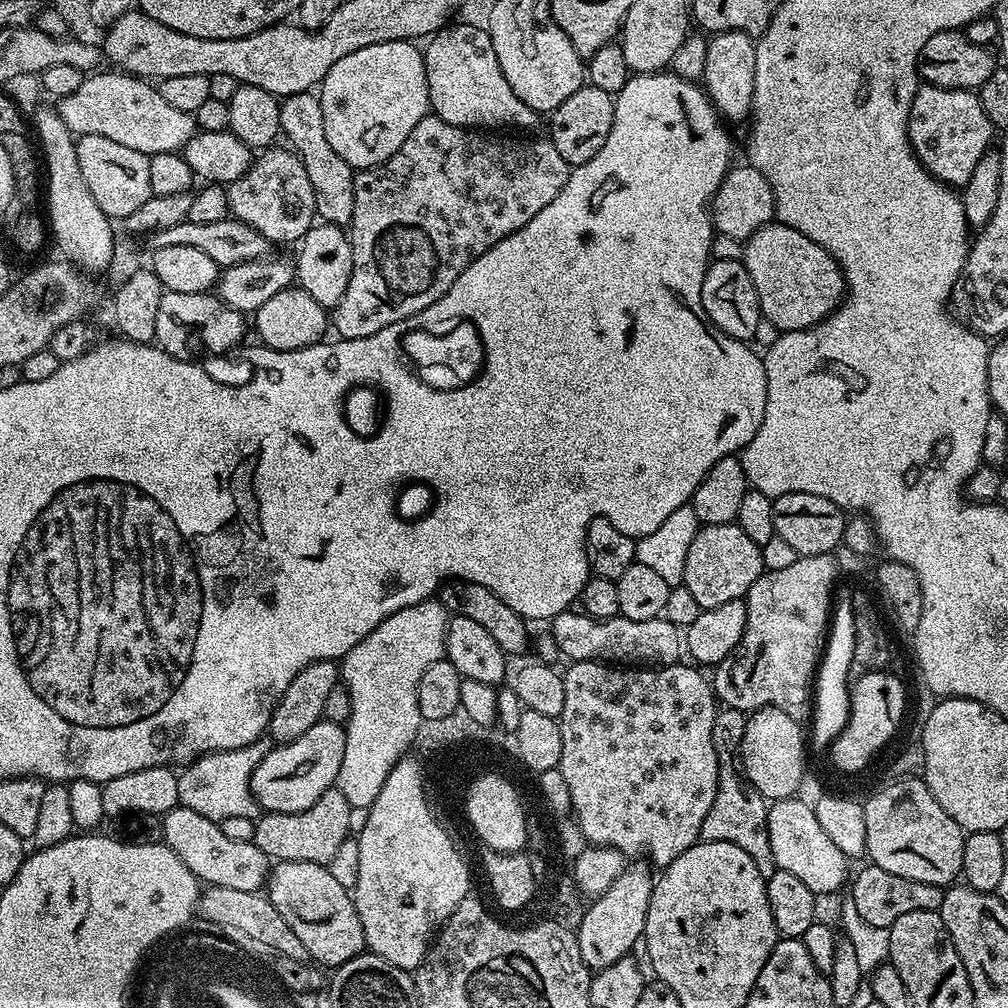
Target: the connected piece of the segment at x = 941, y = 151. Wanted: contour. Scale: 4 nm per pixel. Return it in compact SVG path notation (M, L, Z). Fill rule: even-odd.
M921 83L914 94L908 115L908 140L920 164L935 180L949 186L970 182L974 166L993 147L994 129L975 91L967 88L939 88Z

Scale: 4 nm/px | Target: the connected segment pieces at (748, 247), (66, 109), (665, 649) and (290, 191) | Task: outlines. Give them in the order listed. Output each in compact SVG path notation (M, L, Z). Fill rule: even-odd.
M779 222L764 224L752 231L751 236L744 240L742 262L750 274L750 282L754 282L754 290L758 290L761 317L767 323L769 320L780 332L813 328L818 322L832 315L846 295L844 272L840 269L840 263L825 248L818 246L818 242L810 242L806 234Z
M104 71L85 75L82 86L78 86L74 94L59 97L60 117L73 136L79 138L98 134L150 157L163 152L180 152L186 142L190 142L190 138L196 135L198 129L195 115L174 110L174 106L162 98L159 87L152 85L151 88L147 79L129 76L127 72Z
M583 610L559 612L550 621L552 640L569 661L598 660L617 666L663 666L674 664L682 656L682 632L663 618L634 622L625 616L595 620ZM681 652L681 656L680 656Z
M273 146L265 148L253 159L251 166L234 183L227 185L228 211L235 219L240 220L246 226L258 230L273 245L292 244L303 240L305 234L312 229L317 219L316 203L314 202L314 189L310 186L310 178L306 178L304 161L296 155L295 151L287 147Z

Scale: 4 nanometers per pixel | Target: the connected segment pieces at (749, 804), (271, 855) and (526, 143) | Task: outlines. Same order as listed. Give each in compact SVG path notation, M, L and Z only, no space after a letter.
M721 707L714 718L714 750L718 754L720 769L718 770L718 794L714 794L714 806L710 806L710 814L706 814L706 822L702 822L701 837L714 842L730 842L738 846L738 850L746 850L750 858L758 866L765 878L776 873L774 850L770 850L770 834L768 833L768 805L758 790L754 790L751 782L744 777L740 766L740 739L746 730L748 716L733 708Z
M333 786L322 794L322 798L318 798L318 802L314 802L314 806L301 812L264 812L255 821L254 843L272 862L314 862L327 866L338 851L338 846L349 839L352 810L347 791L343 787Z
M427 114L414 126L409 137L389 160L382 161L373 168L364 168L355 173L354 214L350 225L352 241L350 286L346 286L346 294L342 294L342 298L330 312L330 324L334 332L337 332L335 335L339 339L366 338L370 334L378 334L378 330L386 330L386 326L394 326L394 322L402 322L406 318L426 310L426 306L438 302L438 298L442 298L442 294L446 294L446 290L450 290L450 286L454 286L454 278L458 278L458 274L462 274L462 270L466 270L470 266L470 262L474 262L479 256L486 254L486 250L490 250L490 246L497 244L503 236L514 234L514 230L526 226L526 222L530 222L530 218L534 218L534 214L538 214L538 210L550 206L550 202L554 202L554 198L558 198L558 190L562 190L562 186L566 186L568 181L570 166L566 162L566 158L562 158L562 154L558 154L558 150L554 150L551 139L519 140L518 137L512 135L516 134L485 134L480 130L459 128L438 118L435 114Z

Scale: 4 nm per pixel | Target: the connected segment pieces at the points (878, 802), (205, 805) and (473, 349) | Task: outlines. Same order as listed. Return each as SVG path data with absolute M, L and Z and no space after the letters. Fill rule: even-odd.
M923 779L898 780L886 784L881 792L876 792L869 800L863 801L867 859L873 864L882 866L882 870L890 870L890 874L898 874L898 878L910 878L914 882L930 882L941 886L951 885L955 881L952 879L955 876L957 879L961 875L960 867L966 835L964 829L957 826L954 818L950 818L950 814L946 814L942 806L938 806L934 794L930 794Z
M261 738L234 750L208 752L193 760L178 775L179 807L202 814L202 818L221 822L226 818L241 817L255 821L262 809L252 799L252 775L258 762L273 748L271 739ZM185 771L185 772L184 772Z
M471 317L458 318L435 330L406 330L406 334L402 334L402 350L407 353L406 359L410 361L410 371L416 376L416 381L430 390L446 386L458 386L463 390L485 378L484 369L489 360L485 335Z

